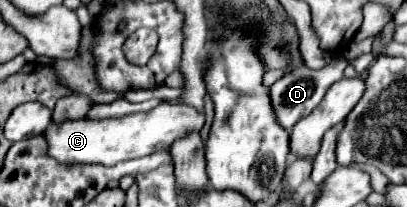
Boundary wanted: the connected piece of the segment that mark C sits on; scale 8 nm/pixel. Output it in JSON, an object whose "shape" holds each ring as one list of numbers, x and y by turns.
{"shape":[[163,103,147,113,133,113,125,117,111,119,67,119,63,123,53,123,45,131,47,155,63,165,117,165,119,161,145,157,159,149,171,147,175,139,187,135,189,131,201,131,205,125,205,115,195,113,195,109,177,103]]}

